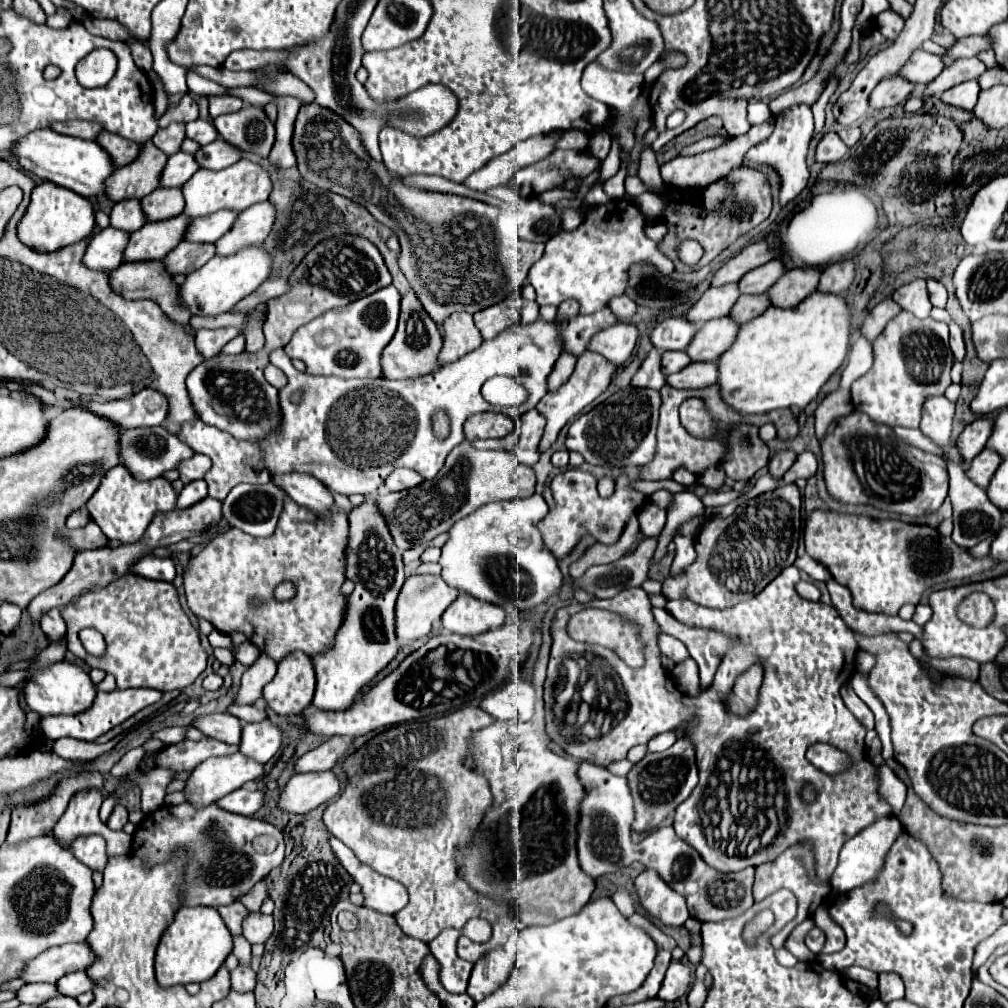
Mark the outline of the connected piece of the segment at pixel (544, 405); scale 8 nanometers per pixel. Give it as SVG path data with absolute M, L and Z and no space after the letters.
M586 351L584 355L578 357L576 369L574 369L574 373L570 375L568 383L562 385L556 393L544 395L544 399L542 399L542 401L538 403L538 407L536 407L536 409L540 411L540 415L544 415L544 419L546 419L546 429L544 429L540 447L538 447L540 453L544 453L544 451L556 441L560 429L562 429L570 419L574 419L576 415L580 415L586 405L590 405L598 395L602 395L602 393L606 391L606 387L608 387L610 381L612 381L612 375L614 375L614 367L612 367L602 355L598 355L598 353L594 353L594 351Z

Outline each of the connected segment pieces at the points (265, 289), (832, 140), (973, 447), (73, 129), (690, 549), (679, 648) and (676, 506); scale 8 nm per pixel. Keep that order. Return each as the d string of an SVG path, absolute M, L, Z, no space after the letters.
M280 277L280 279L268 279L264 281L254 293L250 293L246 299L242 299L234 309L236 311L248 311L252 307L256 307L258 303L264 303L268 299L274 299L274 297L280 297L288 291L288 279L286 277Z
M826 133L816 147L816 161L836 163L836 161L844 159L844 155L848 155L848 151L850 151L850 147L844 145L844 141L836 133Z
M978 417L962 431L956 445L958 445L960 455L962 455L966 465L986 447L986 441L990 439L992 431L994 431L994 419L992 417Z
M92 121L54 123L52 129L60 135L70 135L70 137L80 137L80 139L96 139L104 131L104 127L100 127L100 123L92 123Z
M676 535L674 537L674 543L676 543L676 555L674 555L672 571L680 571L682 567L690 565L696 559L694 539L690 535Z
M660 635L660 651L670 659L670 661L674 661L674 665L678 665L678 663L682 663L682 661L686 661L690 655L688 655L688 649L684 647L684 643L682 641L678 641L676 637L672 637L672 635Z
M692 491L674 493L674 501L672 501L672 505L668 509L668 521L666 521L664 531L660 533L660 541L658 541L654 557L664 555L666 543L672 541L672 537L676 535L676 531L684 523L688 523L694 517L704 517L704 513L706 513L706 509L704 509L704 505L702 505L702 501L698 499L696 493L692 493Z

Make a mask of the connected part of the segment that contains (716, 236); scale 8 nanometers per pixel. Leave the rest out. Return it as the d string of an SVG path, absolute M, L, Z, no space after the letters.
M742 165L740 169L734 169L728 179L734 183L734 189L738 193L738 205L736 199L728 199L724 205L724 211L720 215L708 215L704 217L704 207L702 207L702 191L700 189L670 189L666 191L666 187L650 187L650 191L660 193L666 201L668 201L668 211L660 217L660 221L668 227L668 235L662 239L660 249L674 261L676 271L692 271L692 267L680 263L678 255L676 255L676 247L684 241L684 239L700 239L700 243L704 243L704 259L700 259L700 263L696 263L696 271L704 265L708 265L720 251L724 251L728 245L732 245L740 235L748 233L750 229L758 227L772 209L772 197L770 197L770 185L766 181L766 177L752 169Z

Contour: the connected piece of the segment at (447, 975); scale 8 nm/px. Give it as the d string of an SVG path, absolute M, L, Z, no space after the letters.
M455 929L442 931L430 942L430 951L440 964L439 979L448 993L464 993L473 964L460 959L456 952L461 933Z

